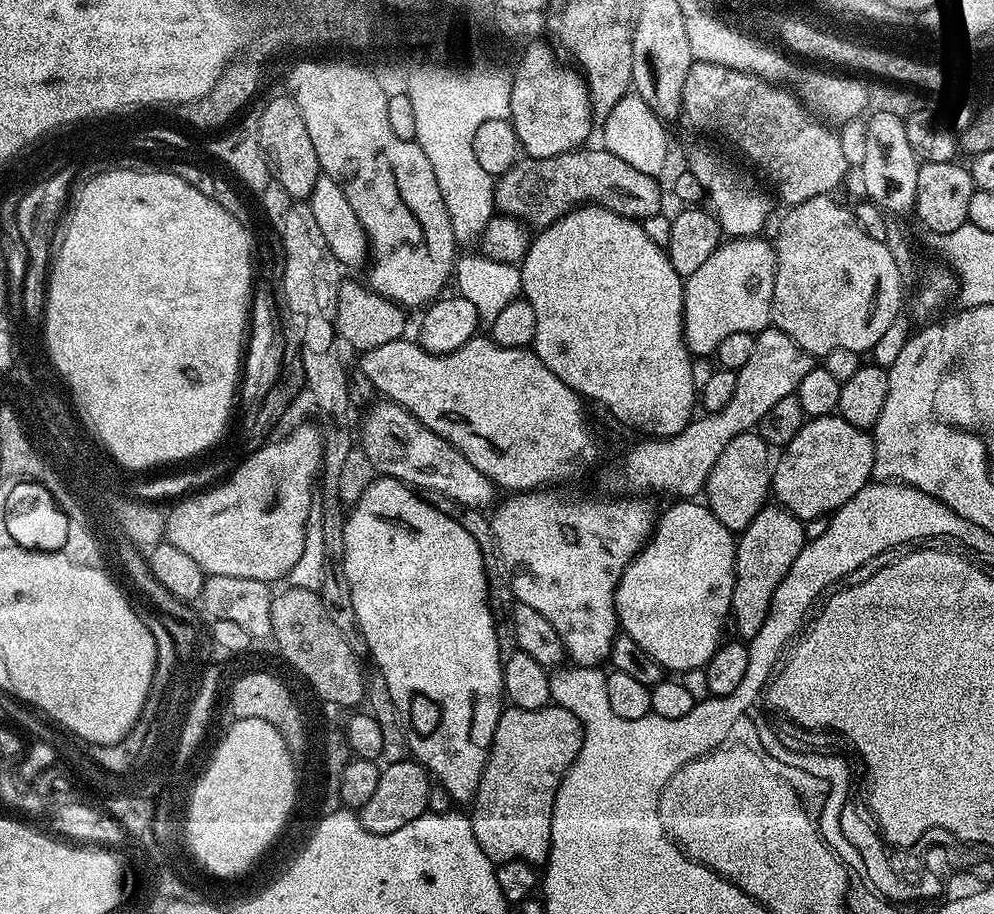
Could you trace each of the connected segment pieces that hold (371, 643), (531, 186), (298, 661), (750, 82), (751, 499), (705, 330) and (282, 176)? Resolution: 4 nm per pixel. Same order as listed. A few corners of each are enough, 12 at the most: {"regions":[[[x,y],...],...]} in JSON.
{"regions":[[[400,480],[347,509],[411,755],[475,800],[506,700],[485,549]],[[603,147],[517,160],[497,213],[539,230],[573,208],[661,215],[657,177]],[[319,591],[272,597],[272,634],[333,706],[366,700]],[[698,60],[694,127],[733,144],[784,206],[835,193],[839,135],[779,83]],[[759,431],[730,438],[703,495],[744,532],[769,503],[773,449]],[[732,238],[684,280],[684,345],[772,324],[776,250]],[[287,94],[259,109],[272,180],[307,201],[322,175],[302,110]]]}

